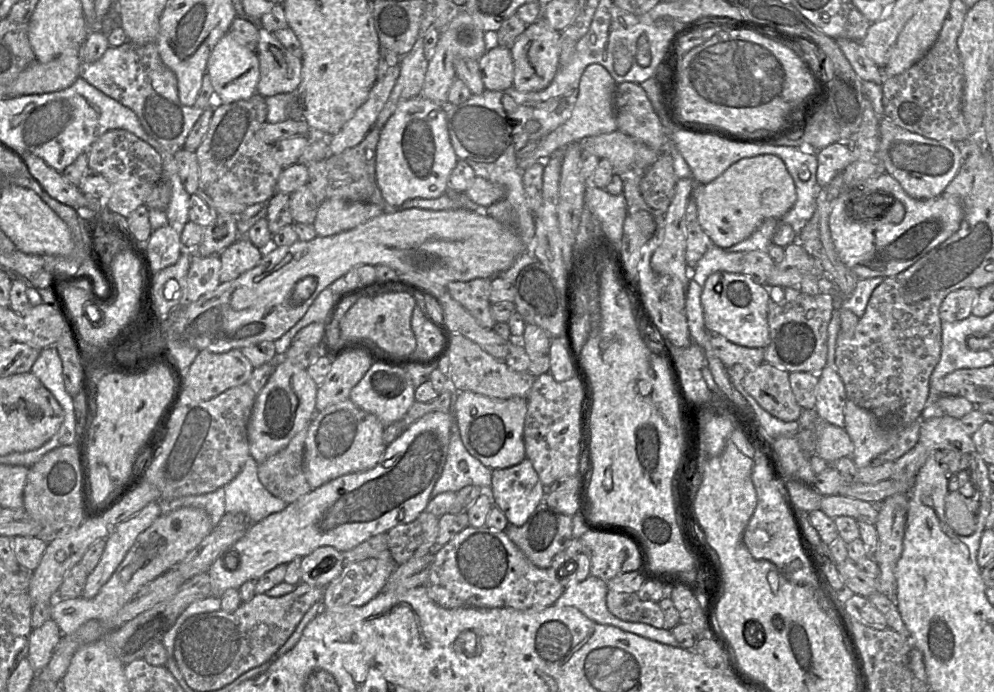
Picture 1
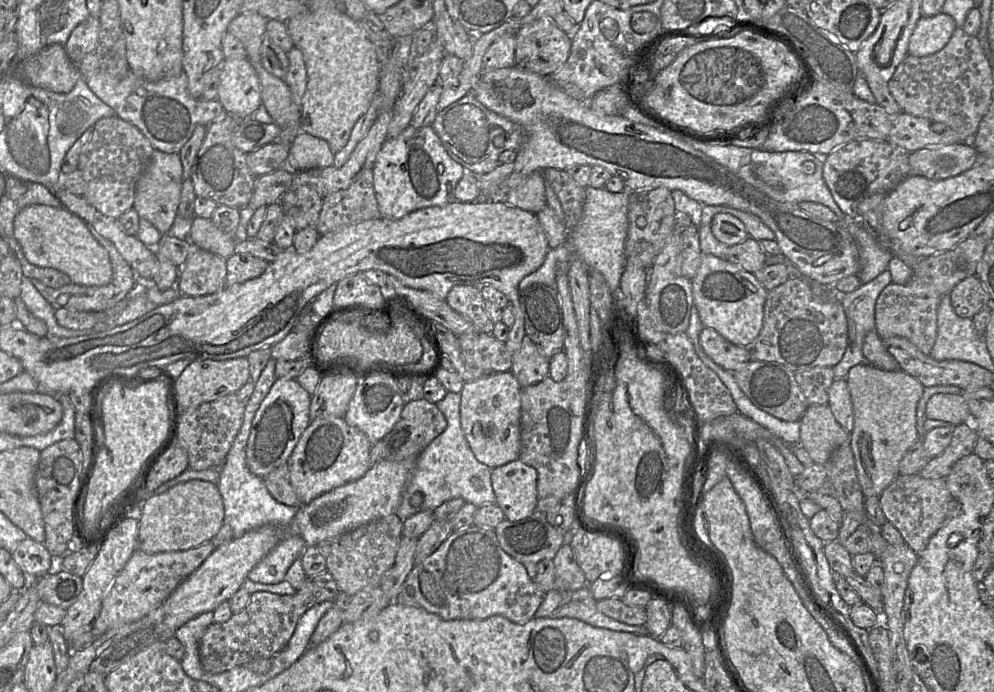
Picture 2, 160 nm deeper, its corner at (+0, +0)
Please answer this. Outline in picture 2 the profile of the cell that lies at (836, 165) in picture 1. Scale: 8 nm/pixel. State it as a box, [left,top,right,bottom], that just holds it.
[823,140,911,218]

